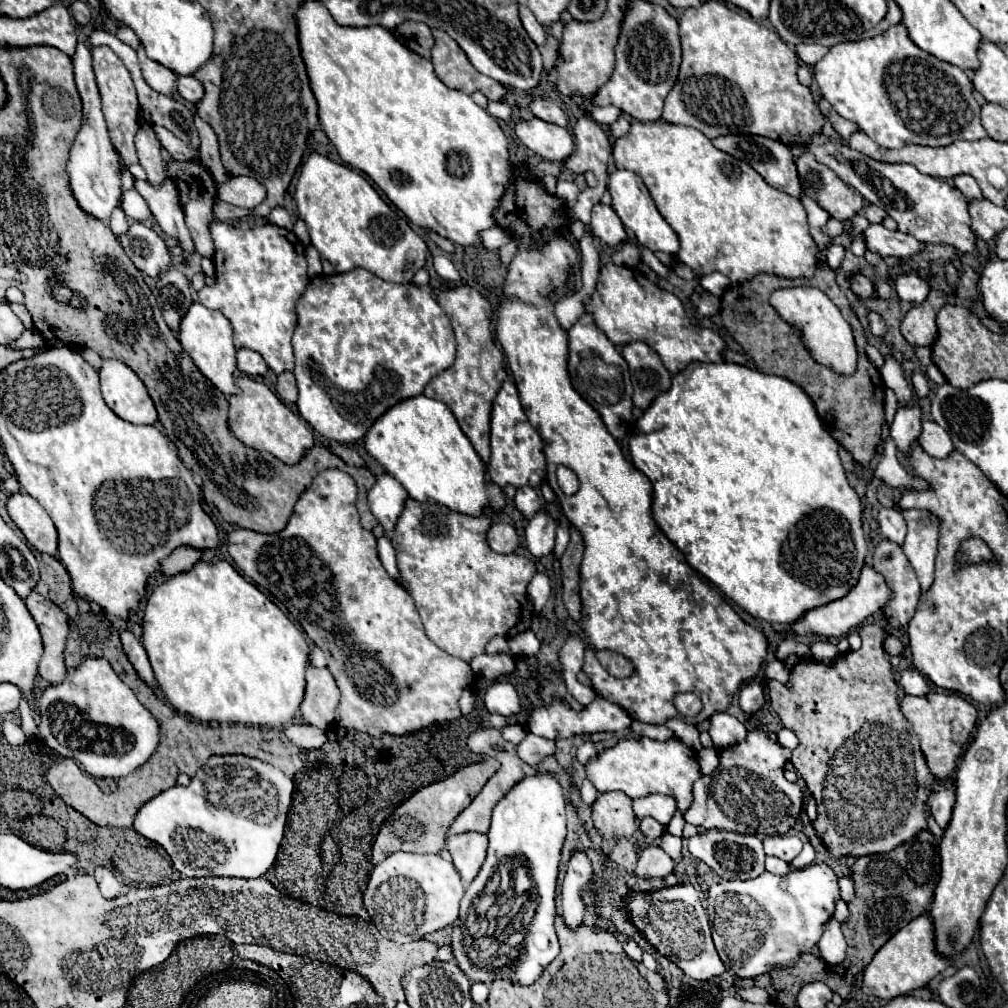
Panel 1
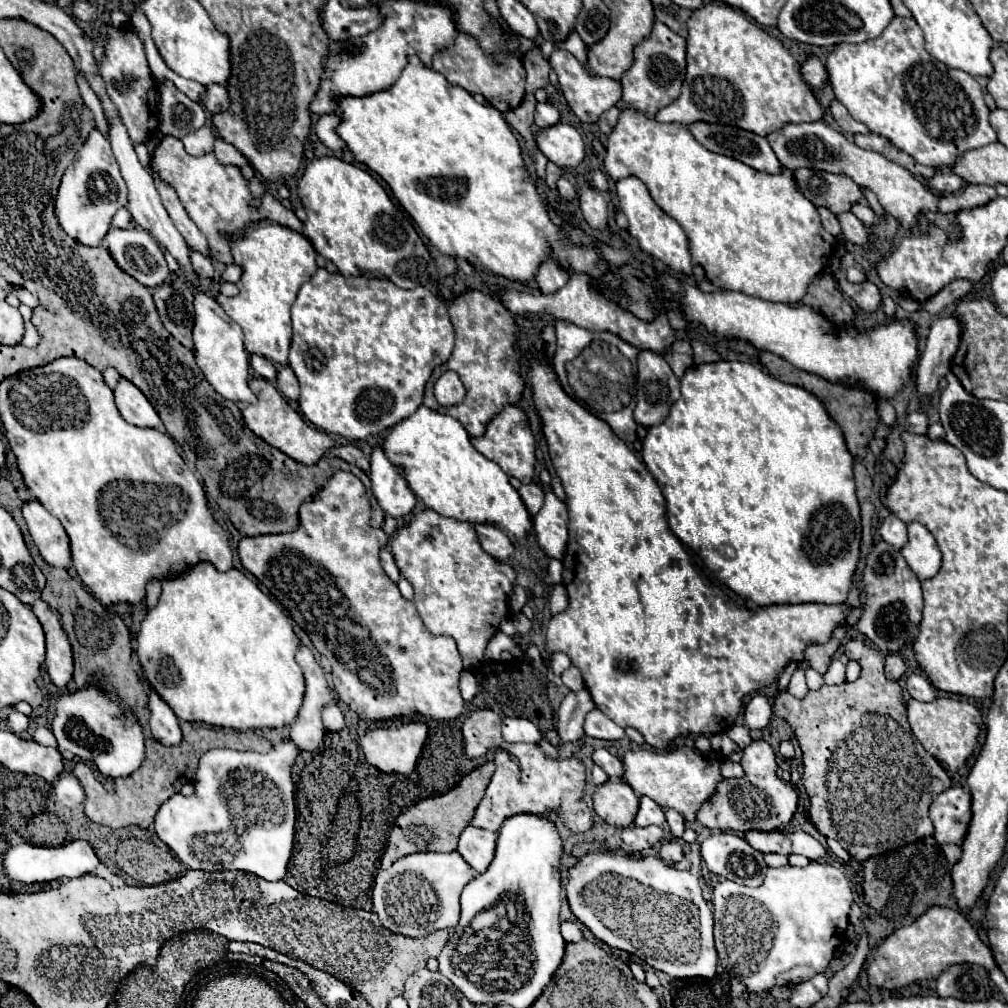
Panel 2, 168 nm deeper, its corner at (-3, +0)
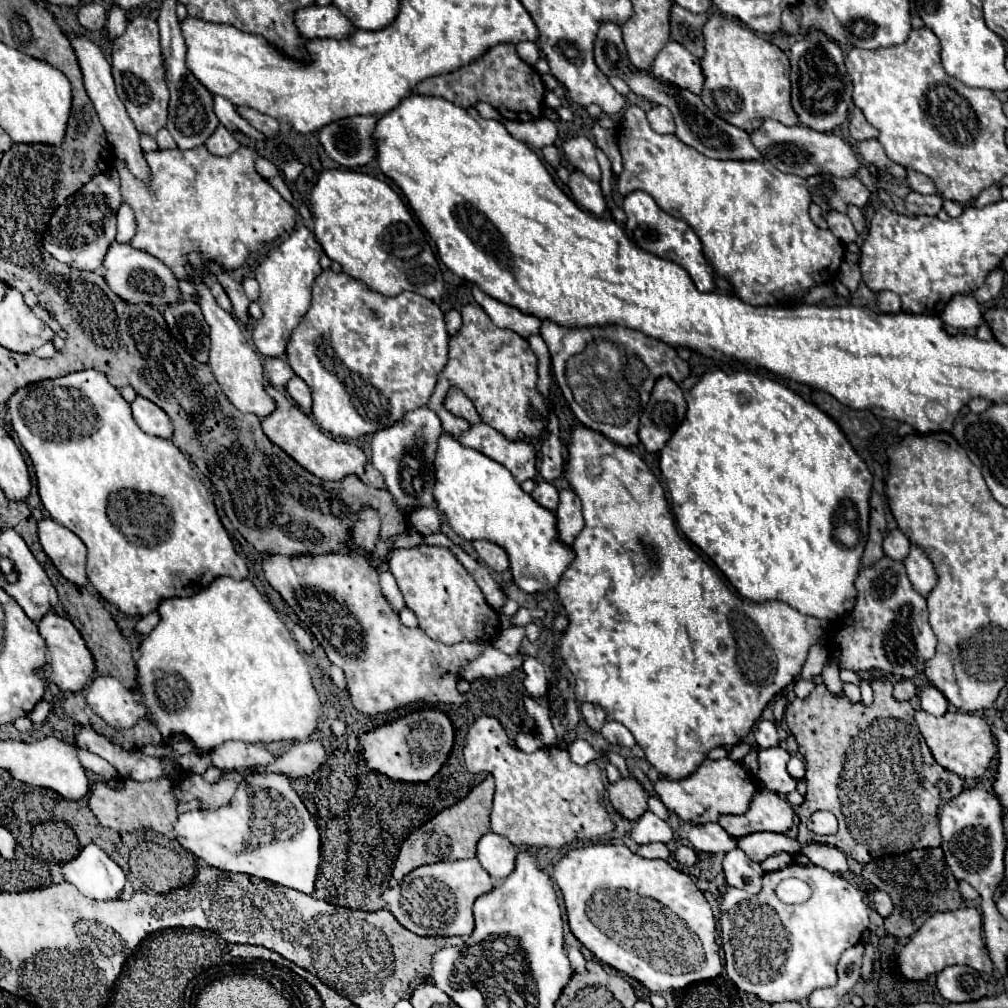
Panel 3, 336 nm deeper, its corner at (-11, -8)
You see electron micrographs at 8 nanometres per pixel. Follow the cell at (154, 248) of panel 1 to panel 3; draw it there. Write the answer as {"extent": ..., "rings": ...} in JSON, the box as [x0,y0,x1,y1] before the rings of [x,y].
{"extent":[104,241,180,307],"rings":[[[114,241],[108,247],[108,253],[104,257],[104,267],[106,267],[104,279],[108,281],[112,291],[118,293],[128,303],[142,301],[142,303],[150,303],[150,305],[158,307],[158,305],[176,303],[180,299],[180,289],[178,289],[178,281],[176,281],[174,273],[158,257],[154,257],[146,251],[138,251],[130,243]]]}

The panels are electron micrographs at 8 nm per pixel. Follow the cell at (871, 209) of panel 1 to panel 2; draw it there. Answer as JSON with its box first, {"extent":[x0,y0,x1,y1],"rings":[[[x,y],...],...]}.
{"extent":[850,203,876,225],"rings":[[[852,203],[852,209],[850,209],[864,225],[872,225],[876,223],[876,213],[868,207],[868,205],[860,205],[860,203]]]}

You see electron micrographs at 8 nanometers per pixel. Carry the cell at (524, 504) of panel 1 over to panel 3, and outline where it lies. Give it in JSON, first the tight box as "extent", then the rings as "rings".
{"extent":[532,481,558,513],"rings":[[[542,481],[542,483],[536,485],[536,489],[532,491],[532,499],[534,499],[538,505],[542,505],[544,509],[552,511],[552,513],[554,513],[556,507],[558,507],[558,491],[556,491],[554,485],[550,485],[550,483],[546,483],[546,481]]]}

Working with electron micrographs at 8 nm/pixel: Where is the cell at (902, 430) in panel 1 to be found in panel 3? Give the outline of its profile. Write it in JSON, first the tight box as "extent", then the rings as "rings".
{"extent":[942,295,984,329],"rings":[[[954,295],[946,309],[942,311],[942,321],[956,329],[976,329],[984,323],[980,307],[972,295]]]}

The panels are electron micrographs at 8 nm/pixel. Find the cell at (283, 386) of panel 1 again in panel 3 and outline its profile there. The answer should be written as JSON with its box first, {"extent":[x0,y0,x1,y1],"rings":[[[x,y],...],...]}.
{"extent":[286,377,312,415],"rings":[[[292,377],[290,379],[290,383],[286,385],[286,391],[288,391],[288,395],[300,405],[300,409],[306,413],[306,415],[310,415],[310,405],[312,405],[312,397],[310,397],[310,389],[308,389],[308,385],[300,379],[300,377]]]}

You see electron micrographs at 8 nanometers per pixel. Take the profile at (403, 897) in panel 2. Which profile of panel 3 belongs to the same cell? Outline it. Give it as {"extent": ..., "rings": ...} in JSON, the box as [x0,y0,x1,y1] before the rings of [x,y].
{"extent":[382,859,494,937],"rings":[[[462,859],[462,861],[440,861],[434,865],[422,865],[410,871],[398,887],[388,889],[382,899],[386,901],[386,909],[404,925],[408,931],[422,935],[422,937],[448,937],[448,935],[470,935],[474,931],[474,917],[472,905],[478,895],[492,891],[494,883],[490,875],[482,869],[478,859]]]}

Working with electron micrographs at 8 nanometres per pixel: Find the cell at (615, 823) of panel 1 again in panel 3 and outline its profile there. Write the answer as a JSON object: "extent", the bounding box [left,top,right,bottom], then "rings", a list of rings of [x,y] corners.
{"extent":[608,779,646,821],"rings":[[[620,779],[608,787],[608,799],[612,809],[626,821],[638,821],[646,809],[646,793],[636,779]]]}

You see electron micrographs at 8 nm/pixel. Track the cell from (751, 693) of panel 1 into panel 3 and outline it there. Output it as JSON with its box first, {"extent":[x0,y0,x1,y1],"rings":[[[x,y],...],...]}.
{"extent":[754,719,778,749],"rings":[[[758,719],[756,727],[754,727],[754,737],[756,737],[758,747],[762,747],[762,749],[778,745],[778,733],[776,733],[776,725],[772,721]]]}

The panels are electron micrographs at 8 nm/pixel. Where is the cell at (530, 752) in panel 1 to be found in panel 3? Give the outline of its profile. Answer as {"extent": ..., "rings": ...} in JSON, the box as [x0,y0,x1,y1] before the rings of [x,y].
{"extent":[580,703,606,733],"rings":[[[582,703],[580,713],[584,715],[584,721],[586,721],[586,725],[590,727],[592,733],[598,733],[600,727],[604,725],[604,721],[606,721],[604,709],[598,707],[598,705],[592,705],[592,703]]]}

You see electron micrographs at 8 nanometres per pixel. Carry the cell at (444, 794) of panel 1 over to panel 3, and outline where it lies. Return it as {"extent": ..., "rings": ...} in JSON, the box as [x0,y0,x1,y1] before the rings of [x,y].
{"extent":[390,775,494,885],"rings":[[[488,775],[480,785],[476,785],[468,797],[458,801],[456,805],[444,809],[430,821],[426,821],[422,827],[418,827],[414,833],[408,835],[408,839],[400,845],[400,853],[396,857],[390,885],[398,885],[404,875],[408,875],[412,869],[426,865],[426,863],[438,863],[438,861],[458,861],[468,859],[476,855],[476,843],[478,839],[490,829],[490,809],[492,809],[492,797],[494,797],[494,777]]]}

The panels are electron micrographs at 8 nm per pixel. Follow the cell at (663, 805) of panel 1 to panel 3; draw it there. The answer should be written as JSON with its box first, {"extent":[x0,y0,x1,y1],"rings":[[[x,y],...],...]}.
{"extent":[632,811,672,845],"rings":[[[646,811],[632,827],[632,839],[638,843],[638,845],[644,845],[644,843],[654,843],[654,841],[660,841],[660,843],[668,843],[672,839],[672,829],[666,821],[662,821],[660,817],[656,817],[652,811]]]}

